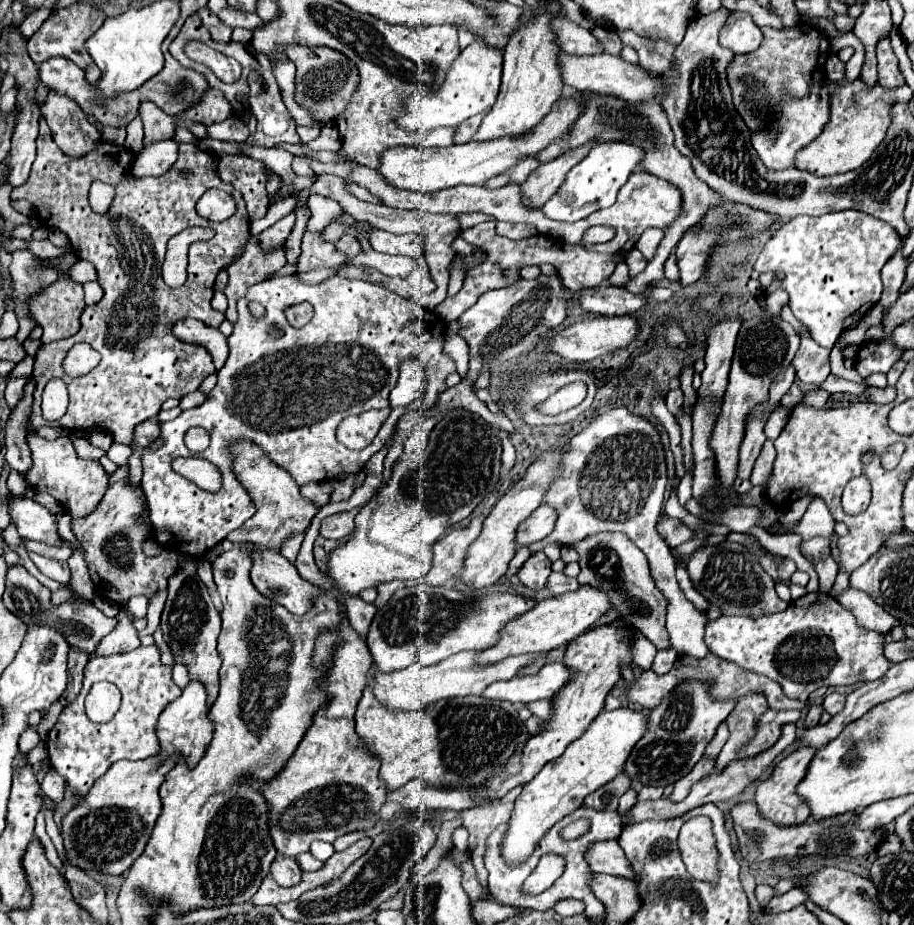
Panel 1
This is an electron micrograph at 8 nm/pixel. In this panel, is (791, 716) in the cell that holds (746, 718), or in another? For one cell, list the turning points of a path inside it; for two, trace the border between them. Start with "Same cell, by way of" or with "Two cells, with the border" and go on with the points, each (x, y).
Two cells, with the border (739, 760), (737, 752), (742, 750), (742, 747), (745, 747), (756, 734), (758, 717), (769, 709)

